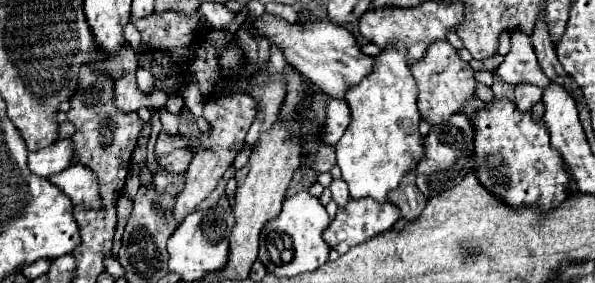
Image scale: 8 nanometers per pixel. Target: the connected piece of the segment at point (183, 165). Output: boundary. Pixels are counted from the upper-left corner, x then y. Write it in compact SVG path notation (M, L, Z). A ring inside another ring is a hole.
M174 149L172 153L160 155L160 157L156 155L156 161L160 163L160 167L170 173L184 173L190 165L190 159L192 159L192 153L188 149Z

